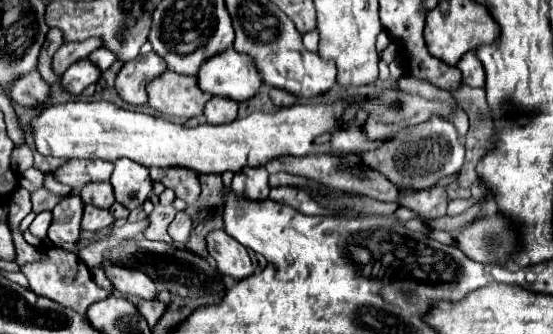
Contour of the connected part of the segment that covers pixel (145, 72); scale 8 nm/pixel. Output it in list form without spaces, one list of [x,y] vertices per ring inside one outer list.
[[[150,52],[148,56],[138,56],[132,62],[126,62],[116,78],[116,90],[120,98],[132,106],[140,106],[148,102],[146,84],[166,72],[166,62]]]

